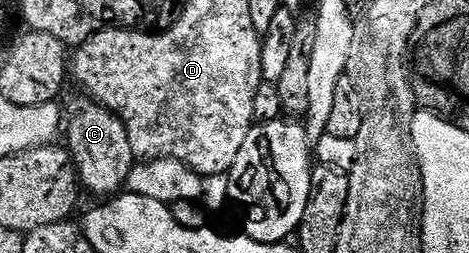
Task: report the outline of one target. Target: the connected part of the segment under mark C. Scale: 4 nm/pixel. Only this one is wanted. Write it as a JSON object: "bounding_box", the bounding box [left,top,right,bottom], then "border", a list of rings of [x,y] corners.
{"bounding_box":[65,97,137,197],"border":[[[90,97],[82,98],[69,100],[67,111],[65,107],[65,146],[71,153],[78,182],[93,194],[103,195],[99,197],[111,197],[126,184],[137,157],[129,145],[129,133],[115,112]]]}

